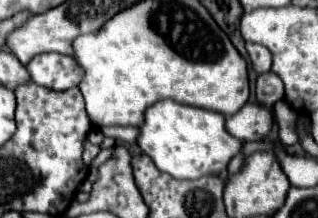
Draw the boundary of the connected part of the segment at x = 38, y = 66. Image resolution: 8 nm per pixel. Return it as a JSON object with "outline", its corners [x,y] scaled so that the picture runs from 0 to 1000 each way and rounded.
{"outline":[[[132,243],[113,252],[82,298],[82,317],[113,390],[164,417],[208,417],[220,399],[239,399],[258,362],[258,326],[239,307],[220,252]]]}

